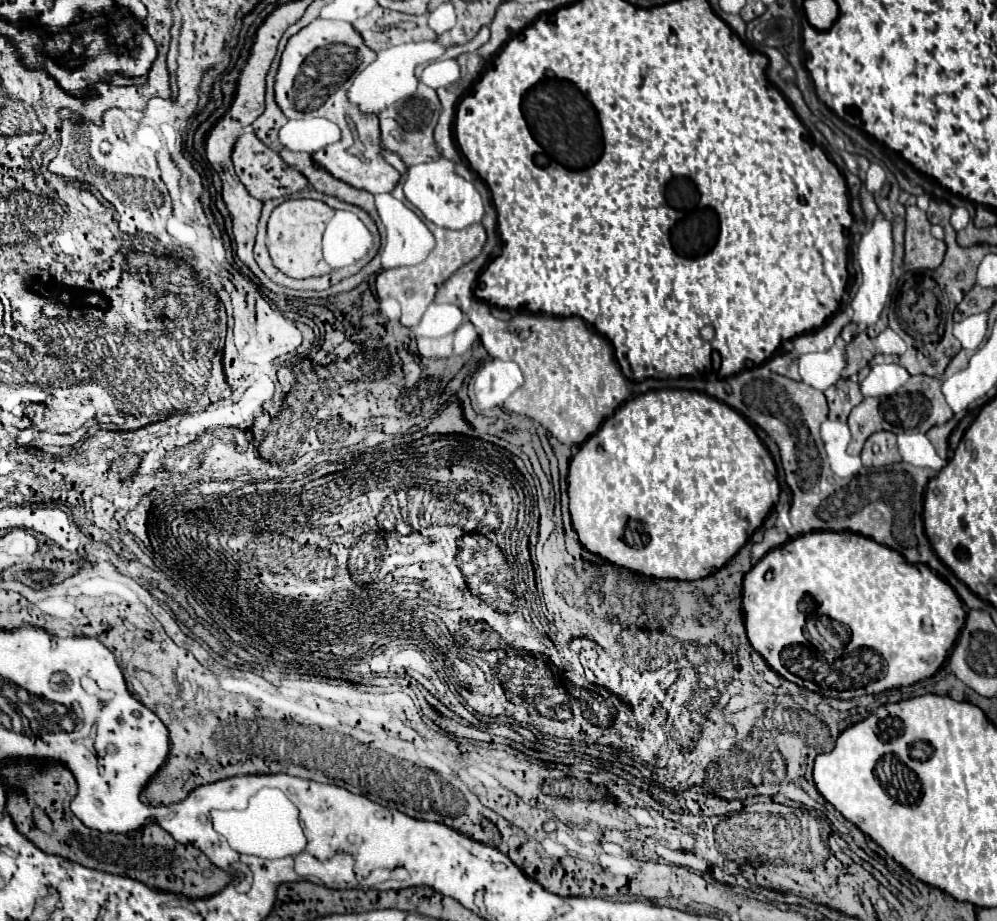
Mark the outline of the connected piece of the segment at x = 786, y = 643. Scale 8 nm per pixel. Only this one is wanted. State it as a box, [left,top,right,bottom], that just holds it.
[742,532,966,700]

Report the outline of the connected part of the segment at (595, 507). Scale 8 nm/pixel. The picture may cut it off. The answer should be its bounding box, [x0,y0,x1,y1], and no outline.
[568,390,780,580]

